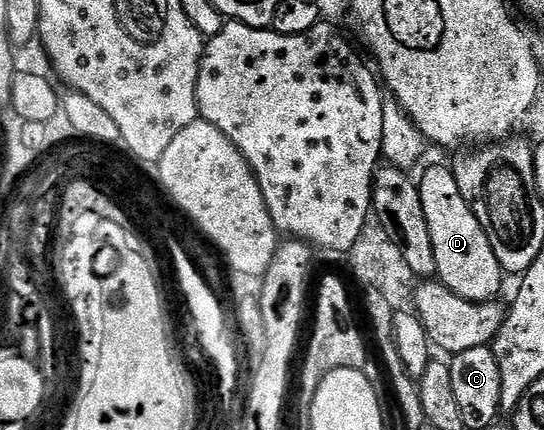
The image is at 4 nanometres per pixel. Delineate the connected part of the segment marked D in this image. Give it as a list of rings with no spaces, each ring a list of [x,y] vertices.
[[[429,167],[419,175],[423,213],[427,217],[427,229],[431,229],[431,241],[435,245],[436,278],[459,297],[472,303],[488,303],[498,298],[503,272],[491,249],[491,241],[479,225],[479,217],[471,205],[459,193],[452,170],[445,167]]]

